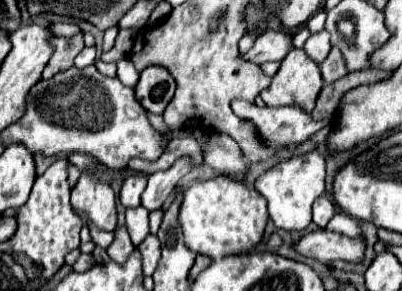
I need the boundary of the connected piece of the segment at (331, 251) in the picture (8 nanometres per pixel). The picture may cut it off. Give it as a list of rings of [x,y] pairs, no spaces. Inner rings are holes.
[[[316,230],[312,234],[306,234],[294,248],[302,256],[320,260],[324,264],[334,262],[334,260],[358,264],[364,260],[366,242],[360,238],[348,238],[348,236],[338,234],[338,232]]]

